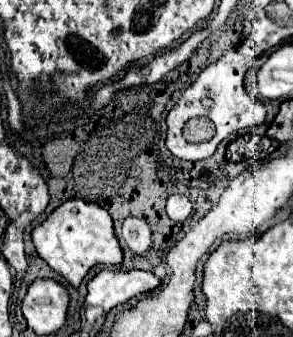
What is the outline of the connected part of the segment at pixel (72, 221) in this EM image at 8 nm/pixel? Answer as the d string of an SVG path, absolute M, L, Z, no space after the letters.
M68 199L58 209L54 209L34 231L32 241L36 245L38 255L60 273L70 285L78 287L84 275L94 265L118 265L122 263L122 249L114 235L114 225L110 213L96 205L86 203L82 199Z

